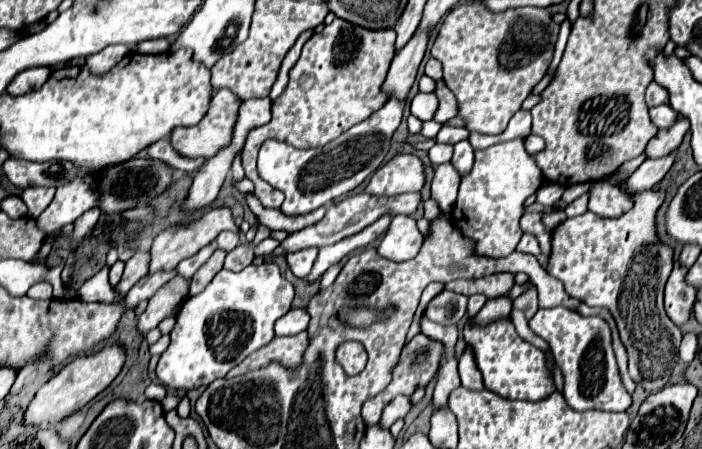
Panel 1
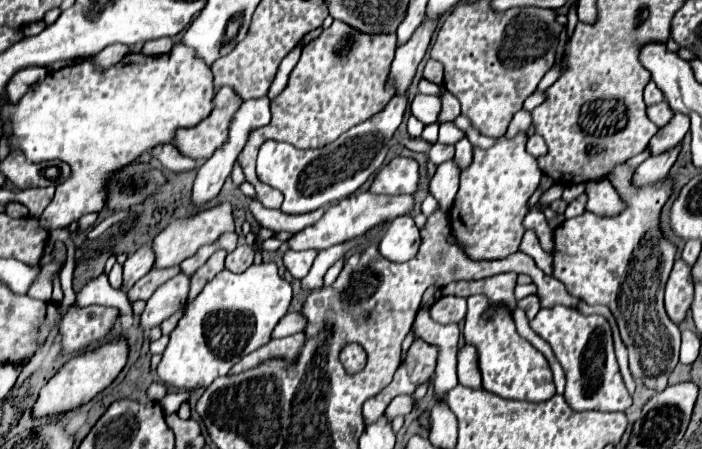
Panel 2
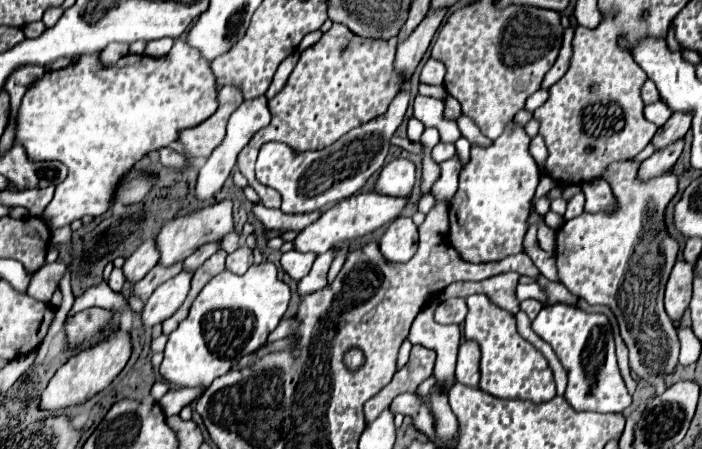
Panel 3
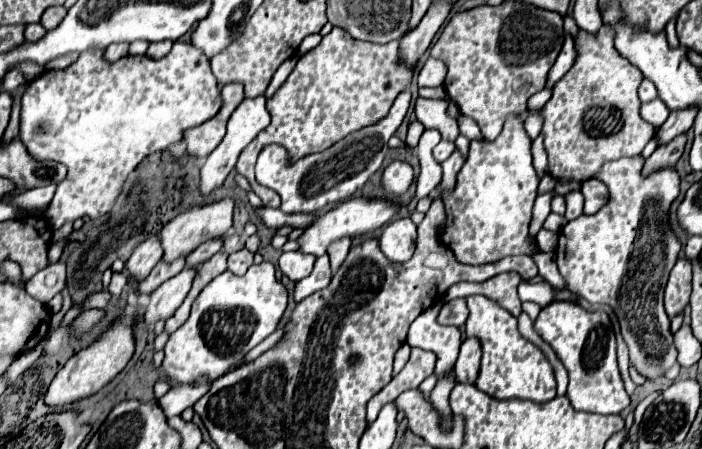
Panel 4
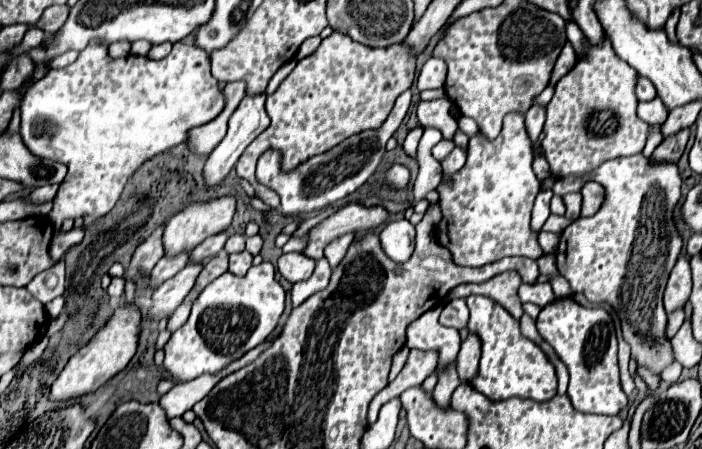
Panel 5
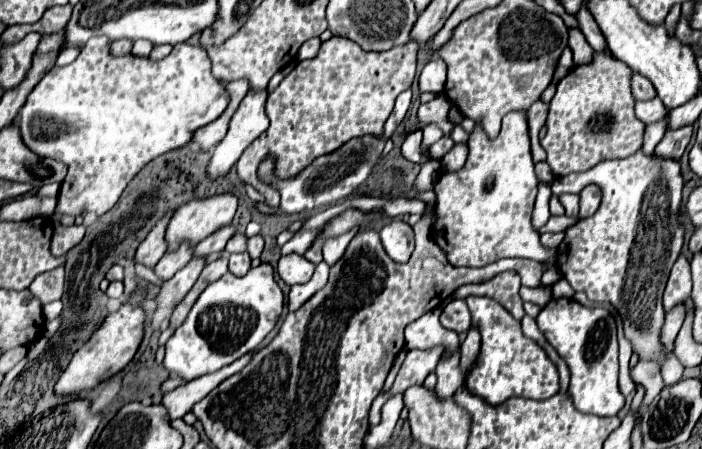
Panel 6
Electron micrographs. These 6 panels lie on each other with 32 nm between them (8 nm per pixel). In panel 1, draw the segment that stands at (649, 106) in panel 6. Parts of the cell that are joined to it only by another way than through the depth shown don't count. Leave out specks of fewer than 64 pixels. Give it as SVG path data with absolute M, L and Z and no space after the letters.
M662 104L650 110L650 118L658 128L670 128L678 120L678 112L670 104Z

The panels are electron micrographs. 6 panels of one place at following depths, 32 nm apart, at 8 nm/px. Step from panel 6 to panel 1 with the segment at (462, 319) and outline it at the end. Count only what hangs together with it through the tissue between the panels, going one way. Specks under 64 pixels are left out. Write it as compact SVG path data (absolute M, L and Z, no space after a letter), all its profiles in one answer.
M444 288L438 296L430 300L424 308L424 316L436 324L458 324L466 314L466 296Z

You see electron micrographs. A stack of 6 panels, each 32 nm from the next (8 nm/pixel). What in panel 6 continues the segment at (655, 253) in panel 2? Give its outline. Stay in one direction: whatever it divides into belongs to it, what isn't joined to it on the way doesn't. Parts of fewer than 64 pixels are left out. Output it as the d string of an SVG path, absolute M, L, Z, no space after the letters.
M636 152L628 158L600 162L596 168L584 174L572 173L557 178L550 187L553 194L560 196L564 193L579 194L588 184L598 184L602 188L602 204L594 216L582 218L574 226L566 228L564 240L556 254L558 270L570 282L574 292L584 292L590 302L610 302L618 310L624 324L624 336L630 340L632 350L640 360L652 360L664 366L670 354L664 352L664 344L660 340L664 326L662 292L684 242L684 230L678 224L678 208L684 186L680 162Z

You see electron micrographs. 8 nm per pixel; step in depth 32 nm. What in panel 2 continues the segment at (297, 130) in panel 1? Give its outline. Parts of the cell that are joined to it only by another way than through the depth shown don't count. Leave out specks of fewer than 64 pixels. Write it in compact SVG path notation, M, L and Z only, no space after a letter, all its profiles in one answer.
M334 20L318 38L302 48L302 56L290 72L288 86L272 100L272 122L250 134L238 160L246 180L254 184L256 198L266 208L280 208L280 192L264 186L256 178L256 154L266 140L288 142L296 148L322 148L336 140L352 126L380 112L394 96L394 88L386 86L390 64L394 60L396 34L364 34L350 28L342 20Z

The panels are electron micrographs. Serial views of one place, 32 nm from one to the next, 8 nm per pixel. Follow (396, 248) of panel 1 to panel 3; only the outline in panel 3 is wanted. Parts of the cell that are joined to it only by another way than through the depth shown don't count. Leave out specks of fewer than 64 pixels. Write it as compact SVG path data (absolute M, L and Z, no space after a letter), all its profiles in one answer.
M400 216L386 228L380 238L380 252L390 262L408 262L418 250L418 228L408 216Z

